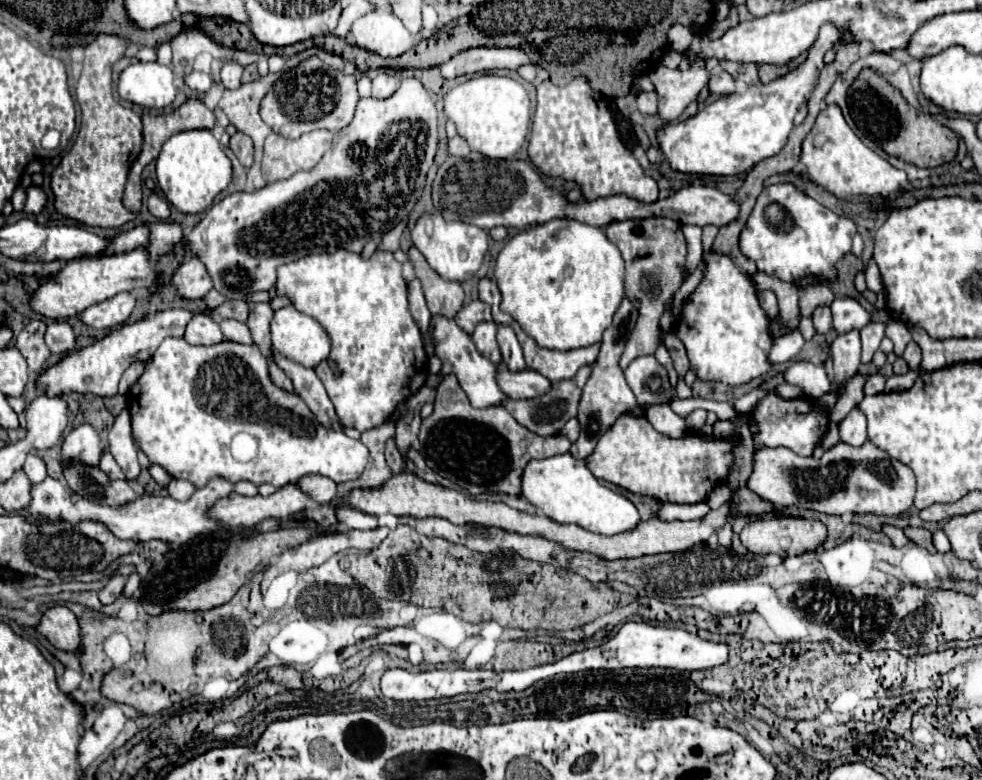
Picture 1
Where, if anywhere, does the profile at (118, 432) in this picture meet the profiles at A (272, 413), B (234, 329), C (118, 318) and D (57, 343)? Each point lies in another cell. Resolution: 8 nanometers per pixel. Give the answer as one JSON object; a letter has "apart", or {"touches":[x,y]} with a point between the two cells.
{"A":{"touches":[131,427]},"B":"apart","C":"apart","D":"apart"}

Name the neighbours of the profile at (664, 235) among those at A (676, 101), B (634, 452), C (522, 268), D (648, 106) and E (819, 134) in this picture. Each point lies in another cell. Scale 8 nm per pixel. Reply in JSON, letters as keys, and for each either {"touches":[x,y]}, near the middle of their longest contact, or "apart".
{"A":"apart","B":"apart","C":{"touches":[621,258]},"D":"apart","E":"apart"}

